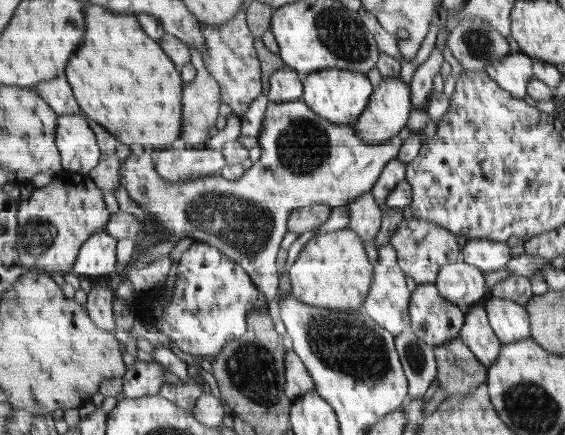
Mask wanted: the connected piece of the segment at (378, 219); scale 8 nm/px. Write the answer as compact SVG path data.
M373 193L358 197L348 205L348 208L352 214L352 221L348 227L358 232L366 243L376 245L376 235L380 233L384 221L382 221L382 209L376 203Z

